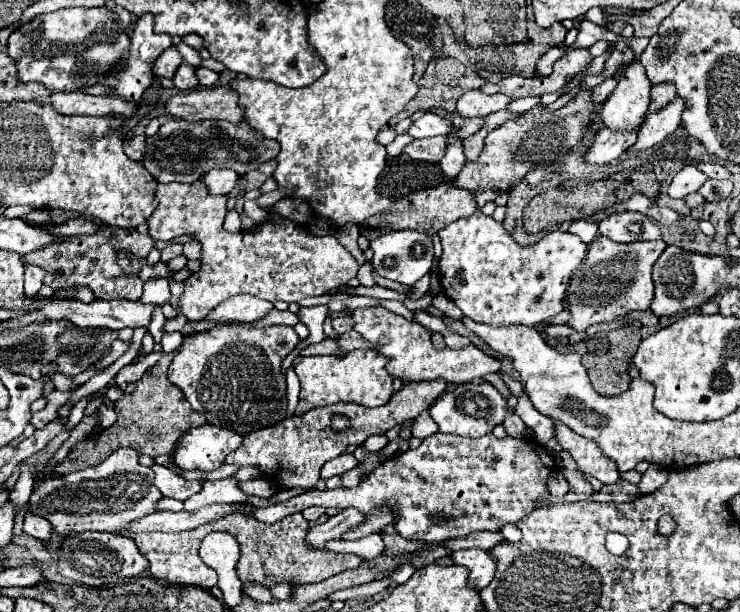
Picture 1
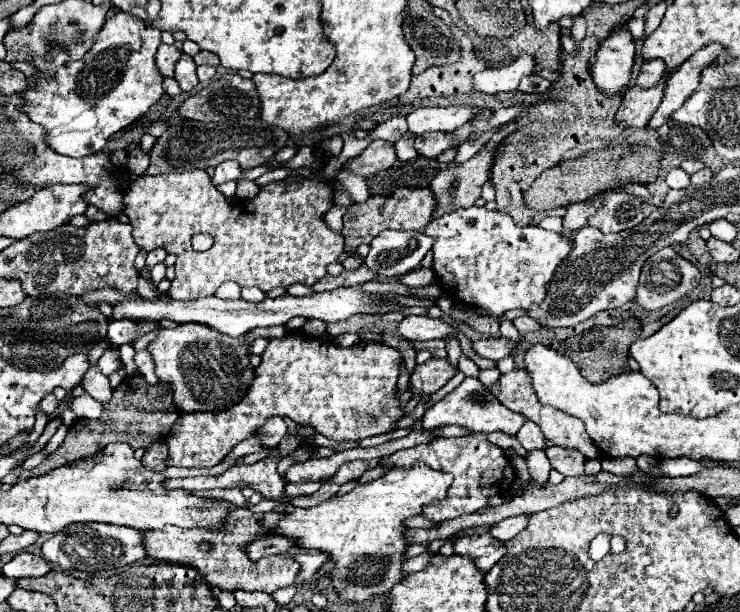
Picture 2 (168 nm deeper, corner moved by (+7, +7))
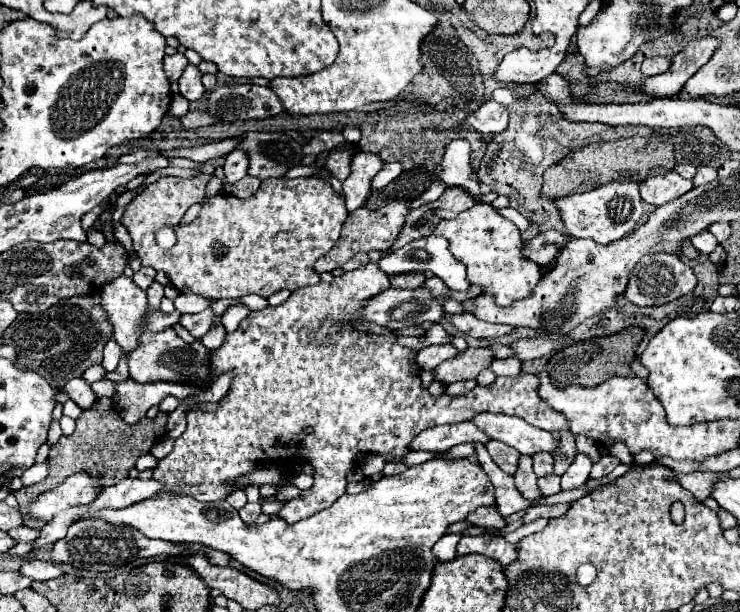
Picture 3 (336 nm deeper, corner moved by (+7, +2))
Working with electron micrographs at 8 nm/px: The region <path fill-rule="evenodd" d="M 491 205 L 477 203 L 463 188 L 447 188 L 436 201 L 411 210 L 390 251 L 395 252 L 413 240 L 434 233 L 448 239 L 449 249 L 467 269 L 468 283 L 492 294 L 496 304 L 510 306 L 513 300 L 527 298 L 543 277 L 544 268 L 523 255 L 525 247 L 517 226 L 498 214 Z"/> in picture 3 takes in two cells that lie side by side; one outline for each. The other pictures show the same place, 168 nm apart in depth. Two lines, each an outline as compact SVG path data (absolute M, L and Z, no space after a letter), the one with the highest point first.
M447 188L436 201L410 211L390 251L395 252L413 240L430 236L440 221L452 220L474 204L477 204L476 199L463 188Z
M477 203L452 220L440 221L433 233L448 239L449 249L454 257L466 265L468 283L481 286L483 293L494 295L496 304L506 307L513 300L521 300L531 294L532 289L542 279L544 268L523 255L525 245L521 231L511 220L498 213L491 205Z

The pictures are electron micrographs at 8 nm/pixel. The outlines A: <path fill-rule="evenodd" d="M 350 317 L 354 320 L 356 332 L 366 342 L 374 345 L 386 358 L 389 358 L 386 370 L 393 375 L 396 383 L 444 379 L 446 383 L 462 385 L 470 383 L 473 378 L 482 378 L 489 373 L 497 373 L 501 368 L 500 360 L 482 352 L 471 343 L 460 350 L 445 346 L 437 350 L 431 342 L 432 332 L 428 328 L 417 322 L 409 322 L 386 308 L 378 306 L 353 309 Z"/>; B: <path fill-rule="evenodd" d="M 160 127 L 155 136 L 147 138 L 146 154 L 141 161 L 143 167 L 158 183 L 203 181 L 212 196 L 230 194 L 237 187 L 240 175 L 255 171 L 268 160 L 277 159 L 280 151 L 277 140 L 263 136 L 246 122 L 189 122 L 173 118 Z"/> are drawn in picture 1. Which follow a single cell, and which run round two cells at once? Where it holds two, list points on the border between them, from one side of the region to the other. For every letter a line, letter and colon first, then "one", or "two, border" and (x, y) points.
A: one
B: two, border (240, 174), (228, 167), (215, 168), (208, 171), (202, 177), (202, 180)

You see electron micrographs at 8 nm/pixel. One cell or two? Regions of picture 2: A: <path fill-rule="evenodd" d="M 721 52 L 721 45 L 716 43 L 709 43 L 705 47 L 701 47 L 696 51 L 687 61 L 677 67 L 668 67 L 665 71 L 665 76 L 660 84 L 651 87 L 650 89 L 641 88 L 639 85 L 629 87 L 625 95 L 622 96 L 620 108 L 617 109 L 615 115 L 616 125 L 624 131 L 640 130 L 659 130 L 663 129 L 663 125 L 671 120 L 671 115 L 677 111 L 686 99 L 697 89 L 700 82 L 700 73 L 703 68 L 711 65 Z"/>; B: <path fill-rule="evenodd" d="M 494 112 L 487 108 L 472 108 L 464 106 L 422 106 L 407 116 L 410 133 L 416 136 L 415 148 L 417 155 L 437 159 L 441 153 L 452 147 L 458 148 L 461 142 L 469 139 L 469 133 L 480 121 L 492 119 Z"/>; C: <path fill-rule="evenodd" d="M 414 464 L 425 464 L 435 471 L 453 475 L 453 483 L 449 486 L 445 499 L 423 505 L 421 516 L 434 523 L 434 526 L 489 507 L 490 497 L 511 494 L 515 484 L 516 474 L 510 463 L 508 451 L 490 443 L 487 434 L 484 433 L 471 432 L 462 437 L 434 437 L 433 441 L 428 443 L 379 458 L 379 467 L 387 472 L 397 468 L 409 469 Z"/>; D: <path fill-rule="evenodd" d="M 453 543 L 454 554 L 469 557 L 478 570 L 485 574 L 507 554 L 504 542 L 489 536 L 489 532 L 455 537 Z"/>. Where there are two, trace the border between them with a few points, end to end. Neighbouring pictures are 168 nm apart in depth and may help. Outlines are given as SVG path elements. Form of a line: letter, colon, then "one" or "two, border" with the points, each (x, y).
A: two, border (672, 69), (666, 76), (661, 101), (645, 127)
B: two, border (478, 109), (468, 120), (453, 130), (430, 131), (416, 136)
C: one
D: one

